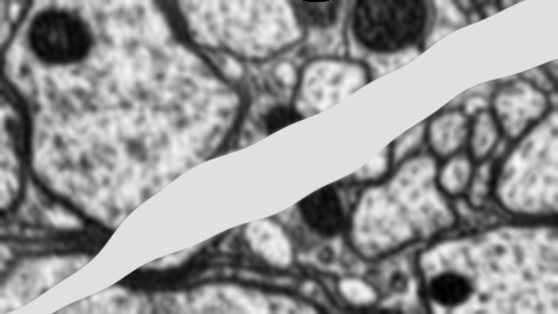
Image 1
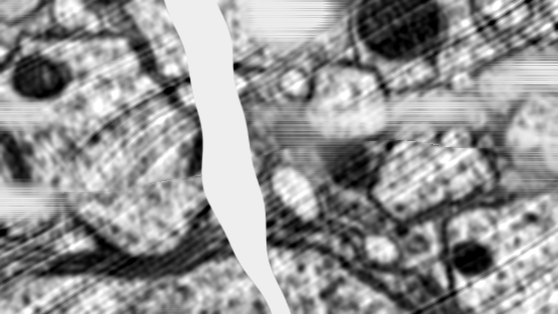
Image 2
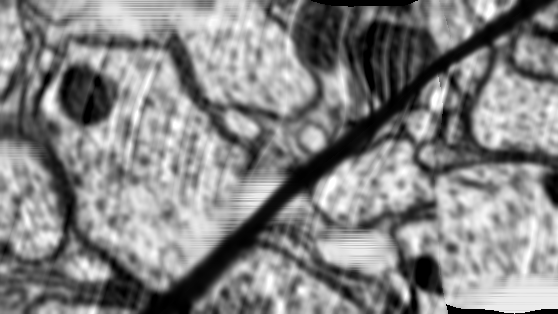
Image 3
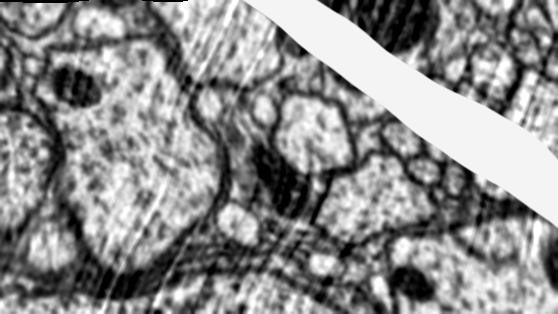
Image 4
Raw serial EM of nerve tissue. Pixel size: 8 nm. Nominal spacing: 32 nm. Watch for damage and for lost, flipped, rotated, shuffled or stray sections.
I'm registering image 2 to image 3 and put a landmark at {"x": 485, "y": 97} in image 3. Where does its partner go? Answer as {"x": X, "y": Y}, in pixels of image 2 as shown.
{"x": 519, "y": 116}

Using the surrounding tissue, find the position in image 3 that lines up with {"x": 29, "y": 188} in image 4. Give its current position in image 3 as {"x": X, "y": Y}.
{"x": 49, "y": 230}

